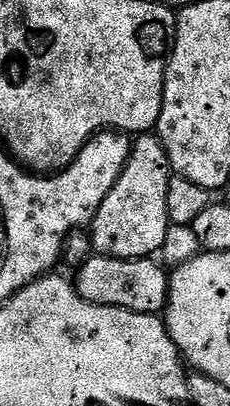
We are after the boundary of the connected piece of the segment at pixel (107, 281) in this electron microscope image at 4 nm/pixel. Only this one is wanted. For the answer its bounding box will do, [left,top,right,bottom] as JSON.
[76,254,170,315]

